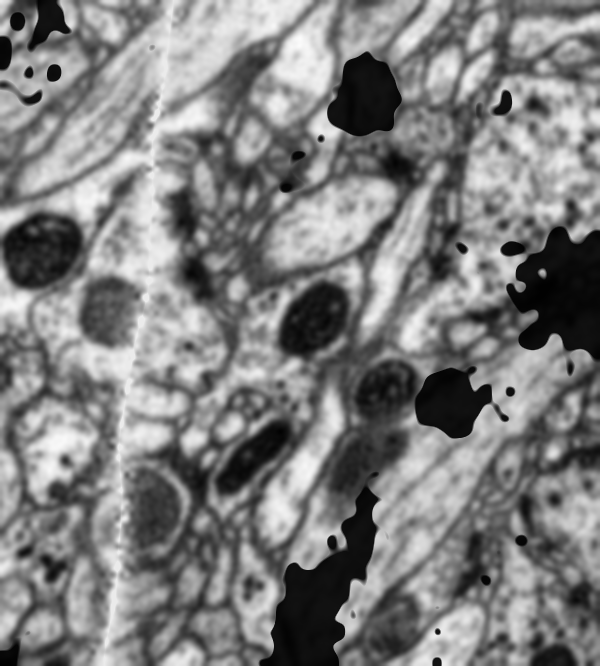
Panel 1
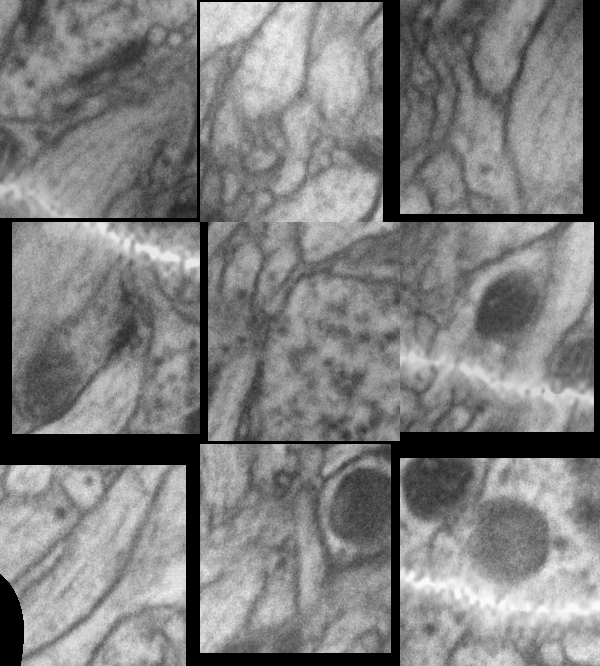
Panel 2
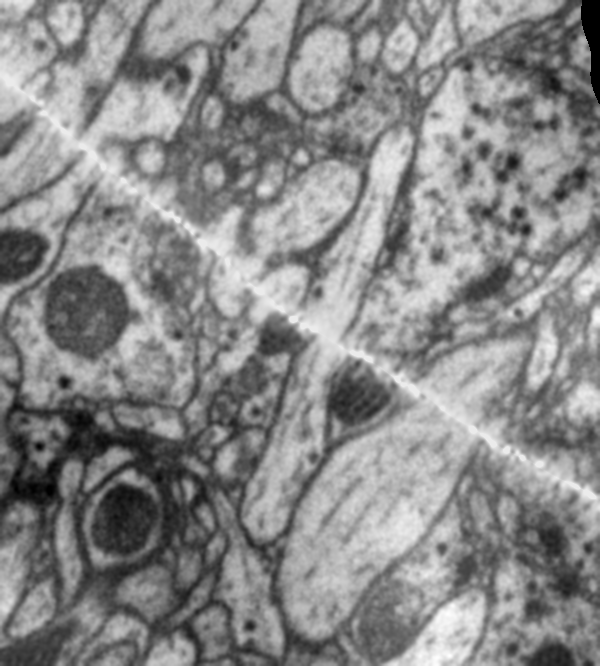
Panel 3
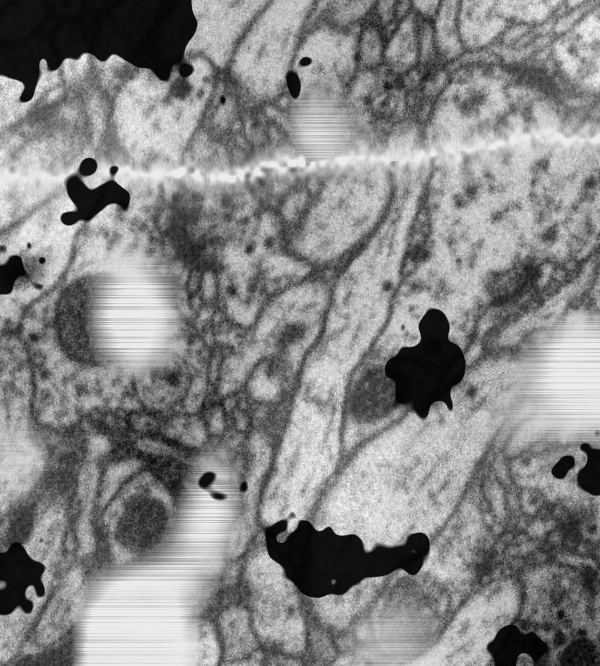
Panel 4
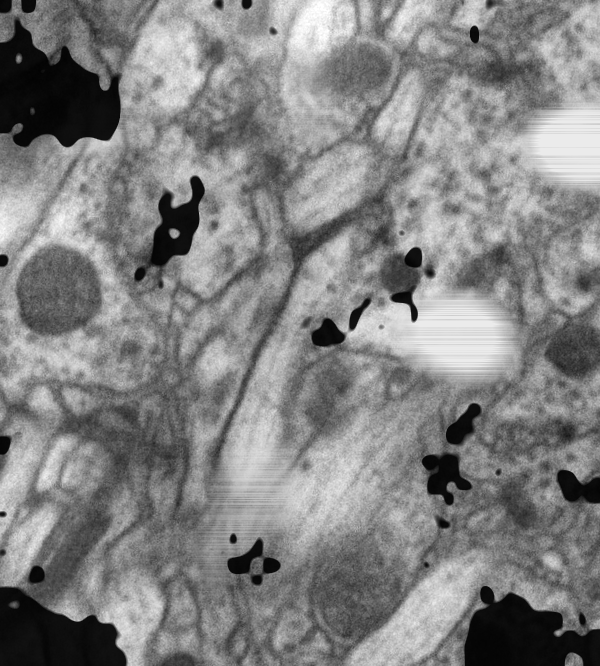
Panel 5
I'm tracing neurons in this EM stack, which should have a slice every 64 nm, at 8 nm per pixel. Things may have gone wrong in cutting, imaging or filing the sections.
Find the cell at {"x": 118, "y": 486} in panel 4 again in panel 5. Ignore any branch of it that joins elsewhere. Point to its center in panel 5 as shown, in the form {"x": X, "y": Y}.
{"x": 61, "y": 444}

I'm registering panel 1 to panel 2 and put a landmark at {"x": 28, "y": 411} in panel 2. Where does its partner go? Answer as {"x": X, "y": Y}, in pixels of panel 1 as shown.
{"x": 372, "y": 644}

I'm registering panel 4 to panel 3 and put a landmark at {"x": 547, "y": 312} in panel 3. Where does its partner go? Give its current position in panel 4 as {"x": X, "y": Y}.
{"x": 576, "y": 316}

